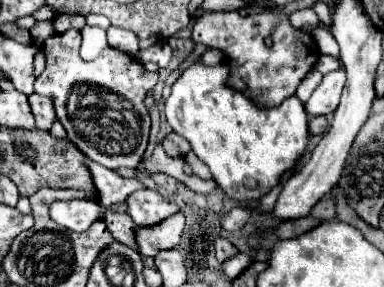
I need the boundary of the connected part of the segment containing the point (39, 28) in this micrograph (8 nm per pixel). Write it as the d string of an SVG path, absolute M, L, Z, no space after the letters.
M49 19L49 21L37 21L29 31L31 31L33 43L35 43L37 47L41 47L41 45L43 45L43 41L45 41L49 35L55 35L53 19Z

